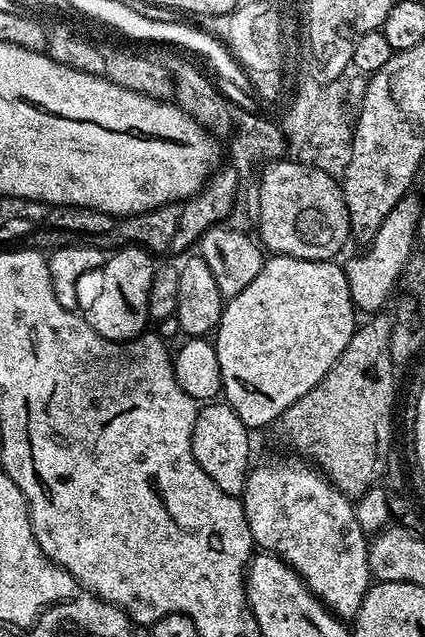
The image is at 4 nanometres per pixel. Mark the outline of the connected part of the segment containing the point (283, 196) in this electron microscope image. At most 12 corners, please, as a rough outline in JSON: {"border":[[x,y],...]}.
{"border":[[296,160],[264,165],[264,251],[314,262],[351,238],[334,177]]}

